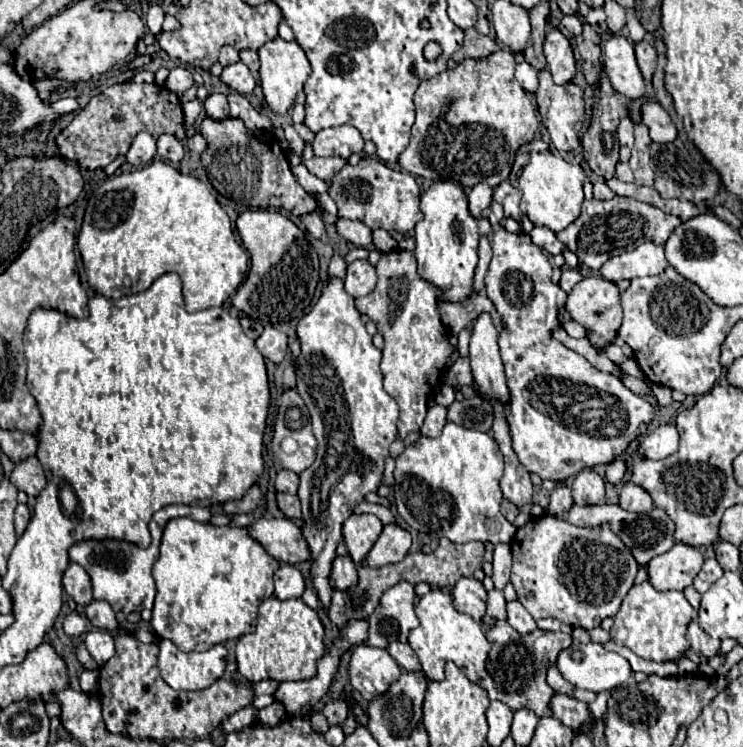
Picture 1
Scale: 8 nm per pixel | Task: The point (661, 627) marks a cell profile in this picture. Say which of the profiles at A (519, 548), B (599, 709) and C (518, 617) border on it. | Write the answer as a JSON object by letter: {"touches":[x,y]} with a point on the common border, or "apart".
{"A":{"touches":[622,600]},"B":"apart","C":"apart"}

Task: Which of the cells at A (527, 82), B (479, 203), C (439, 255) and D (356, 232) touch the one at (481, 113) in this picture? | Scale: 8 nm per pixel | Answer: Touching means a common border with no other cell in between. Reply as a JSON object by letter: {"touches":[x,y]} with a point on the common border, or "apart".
{"A":{"touches":[518,81]},"B":{"touches":[481,182]},"C":{"touches":[450,180]},"D":"apart"}

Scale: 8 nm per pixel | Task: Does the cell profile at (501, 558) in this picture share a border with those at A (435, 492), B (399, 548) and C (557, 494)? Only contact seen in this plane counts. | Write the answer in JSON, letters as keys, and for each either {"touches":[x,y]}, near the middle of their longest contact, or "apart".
{"A":{"touches":[501,542]},"B":"apart","C":"apart"}

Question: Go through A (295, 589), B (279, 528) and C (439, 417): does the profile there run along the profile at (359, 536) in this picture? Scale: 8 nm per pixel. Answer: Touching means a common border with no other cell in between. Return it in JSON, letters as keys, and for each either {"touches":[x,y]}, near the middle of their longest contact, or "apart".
{"A":"apart","B":"apart","C":"apart"}

